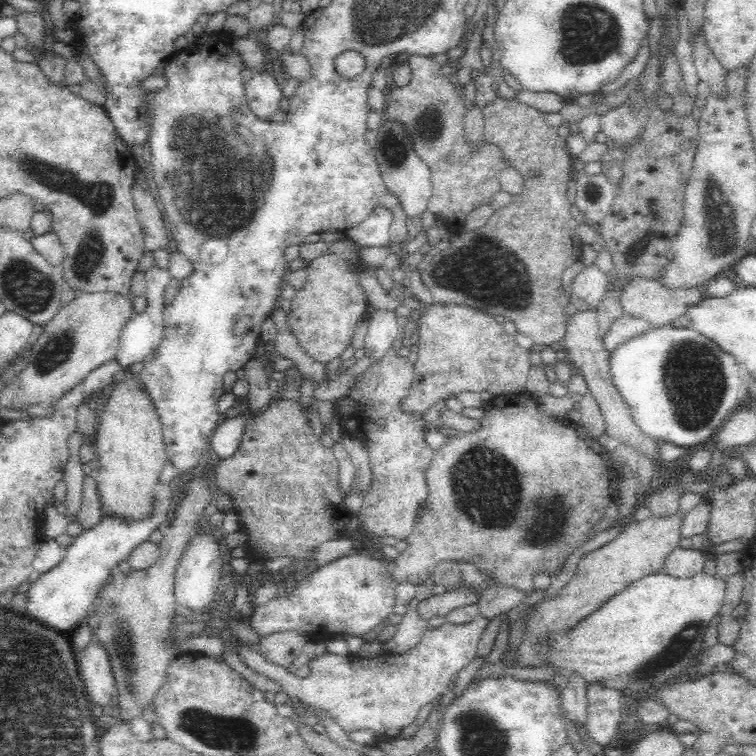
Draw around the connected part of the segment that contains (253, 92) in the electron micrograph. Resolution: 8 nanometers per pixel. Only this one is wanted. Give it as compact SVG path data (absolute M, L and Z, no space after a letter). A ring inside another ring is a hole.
M272 67L264 71L255 70L252 78L245 83L248 105L258 117L265 119L278 109L281 90L278 88Z

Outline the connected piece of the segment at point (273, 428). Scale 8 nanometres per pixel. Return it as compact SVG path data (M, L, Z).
M276 394L265 410L246 422L235 453L218 460L216 488L232 495L235 518L251 532L247 542L252 548L251 553L263 555L263 559L286 555L312 557L322 542L344 534L346 523L352 516L344 505L345 498L338 490L336 475L339 464L333 450L324 447L320 439L314 436L306 415L300 409L298 400L280 398Z

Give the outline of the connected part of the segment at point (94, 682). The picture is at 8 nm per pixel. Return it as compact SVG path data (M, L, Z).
M94 637L76 652L76 660L90 702L100 706L108 704L117 690L108 647Z

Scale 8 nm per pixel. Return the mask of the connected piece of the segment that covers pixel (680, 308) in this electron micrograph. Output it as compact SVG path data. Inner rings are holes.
M634 278L622 292L624 312L643 318L650 326L664 326L680 320L706 299L703 289L670 292L654 280Z

